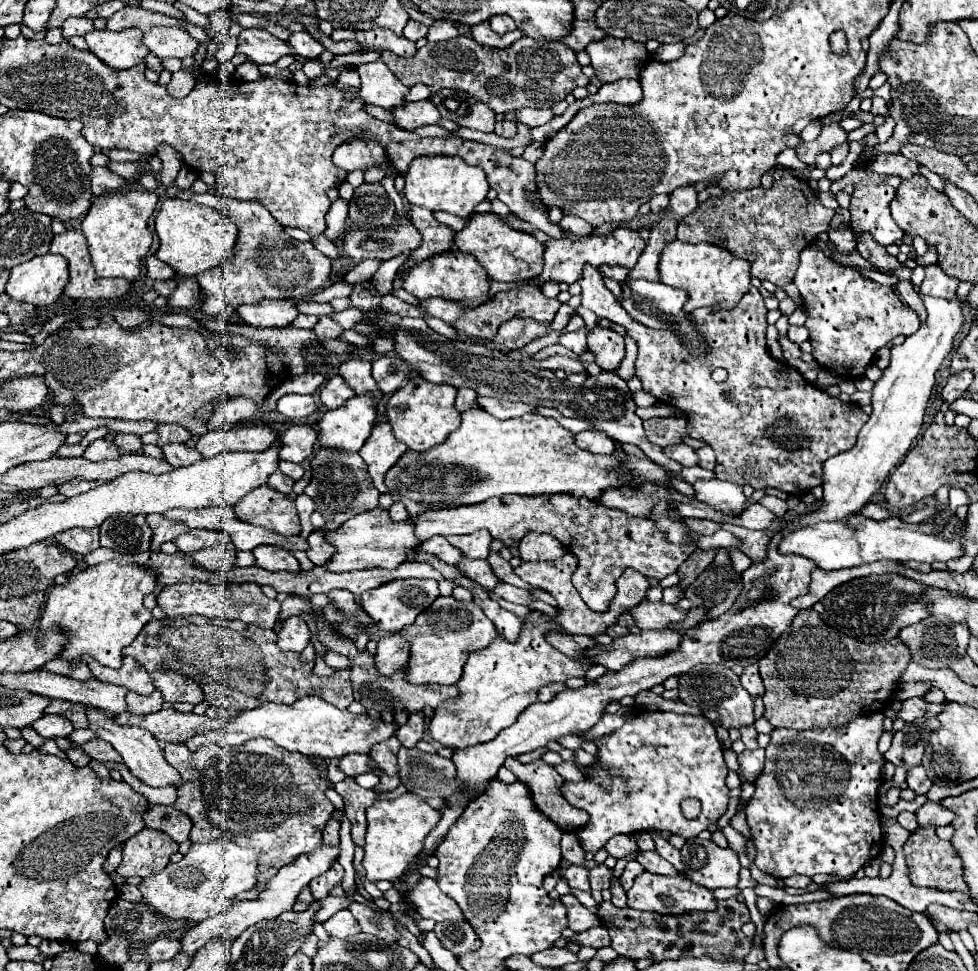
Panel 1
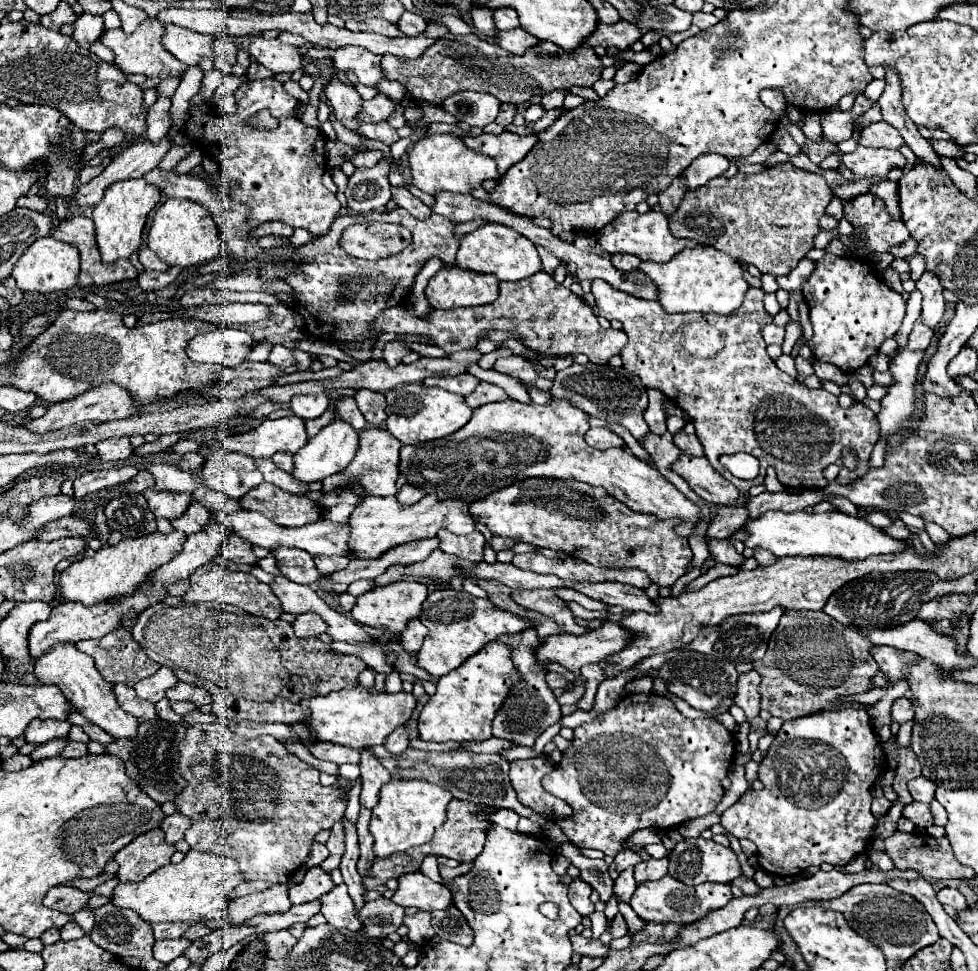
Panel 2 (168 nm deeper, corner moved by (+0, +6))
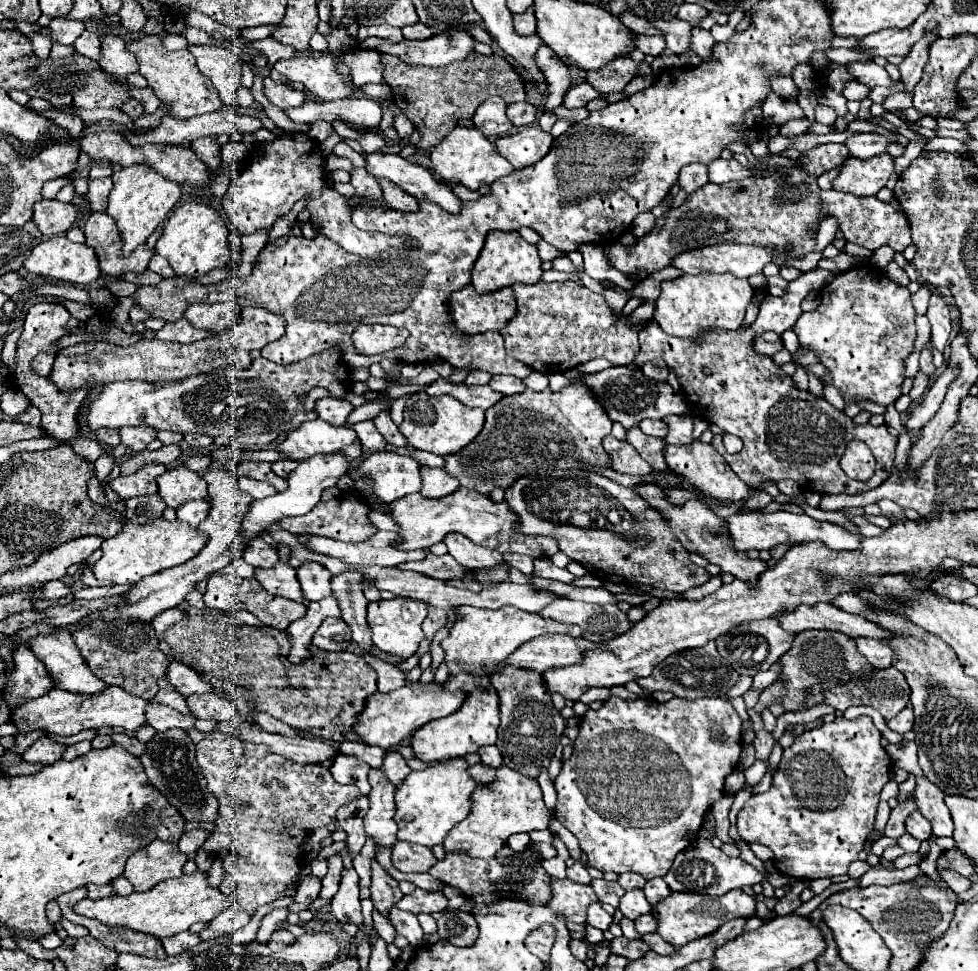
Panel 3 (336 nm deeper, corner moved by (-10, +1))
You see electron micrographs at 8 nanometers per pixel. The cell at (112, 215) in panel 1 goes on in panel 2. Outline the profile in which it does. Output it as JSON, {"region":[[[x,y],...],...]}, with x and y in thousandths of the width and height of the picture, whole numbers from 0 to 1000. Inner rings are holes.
{"region":[[[131,184],[123,188],[115,188],[102,211],[94,217],[94,228],[98,232],[98,248],[106,271],[119,271],[121,267],[131,267],[137,256],[145,250],[145,236],[151,219],[164,207],[164,195],[149,184]]]}

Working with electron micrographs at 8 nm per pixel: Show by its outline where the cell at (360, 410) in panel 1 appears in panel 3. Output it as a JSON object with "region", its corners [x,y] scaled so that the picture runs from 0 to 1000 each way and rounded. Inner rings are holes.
{"region":[[[342,465],[342,468],[323,468],[317,470],[315,474],[305,476],[305,482],[297,488],[294,492],[294,503],[286,509],[280,509],[276,513],[268,513],[268,515],[258,515],[256,519],[256,527],[252,529],[252,538],[247,542],[247,556],[254,558],[258,552],[264,552],[266,548],[270,548],[276,540],[284,538],[288,531],[307,531],[317,527],[325,517],[327,517],[327,509],[333,503],[344,501],[344,496],[354,490],[358,484],[358,474],[352,465]]]}

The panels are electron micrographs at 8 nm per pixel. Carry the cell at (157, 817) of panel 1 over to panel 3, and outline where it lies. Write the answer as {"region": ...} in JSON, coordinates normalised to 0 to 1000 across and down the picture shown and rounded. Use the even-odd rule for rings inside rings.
{"region":[[[194,855],[194,857],[188,857],[186,863],[182,865],[182,873],[188,880],[202,877],[202,873],[211,867],[211,863],[213,863],[213,857],[211,855]]]}

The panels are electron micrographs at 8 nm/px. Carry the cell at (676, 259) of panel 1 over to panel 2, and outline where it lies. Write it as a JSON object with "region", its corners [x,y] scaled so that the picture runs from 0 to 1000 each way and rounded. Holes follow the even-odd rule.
{"region":[[[714,252],[710,256],[699,256],[679,273],[656,269],[652,279],[667,287],[667,291],[673,298],[673,312],[681,322],[716,320],[716,322],[744,324],[759,314],[761,302],[765,300],[765,291],[759,285],[761,275],[742,261],[736,261],[734,256],[720,252]]]}

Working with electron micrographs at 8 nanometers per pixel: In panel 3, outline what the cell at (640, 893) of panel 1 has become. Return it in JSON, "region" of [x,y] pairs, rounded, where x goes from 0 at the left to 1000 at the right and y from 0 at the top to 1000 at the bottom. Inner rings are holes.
{"region":[[[746,917],[746,919],[742,919],[734,925],[722,925],[722,921],[693,921],[693,919],[687,919],[677,929],[673,929],[673,933],[669,933],[665,941],[673,950],[671,960],[681,970],[685,970],[687,974],[697,974],[697,972],[701,972],[710,966],[728,962],[734,954],[738,954],[746,945],[767,945],[767,943],[771,943],[773,941],[773,927],[771,927],[771,923],[765,923],[759,917]]]}

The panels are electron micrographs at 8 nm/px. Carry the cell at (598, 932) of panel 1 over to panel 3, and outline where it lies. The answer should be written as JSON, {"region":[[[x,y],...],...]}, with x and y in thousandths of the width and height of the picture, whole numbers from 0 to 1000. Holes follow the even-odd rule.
{"region":[[[656,943],[656,945],[648,947],[648,954],[650,954],[650,960],[652,960],[654,964],[658,964],[658,962],[671,958],[671,950],[669,950],[667,943]]]}

